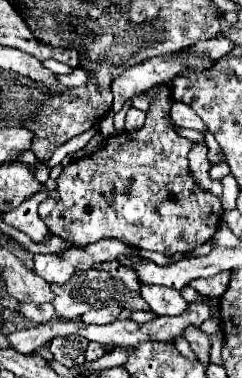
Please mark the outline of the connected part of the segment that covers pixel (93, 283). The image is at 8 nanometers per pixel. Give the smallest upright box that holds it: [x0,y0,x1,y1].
[51,270,149,320]

